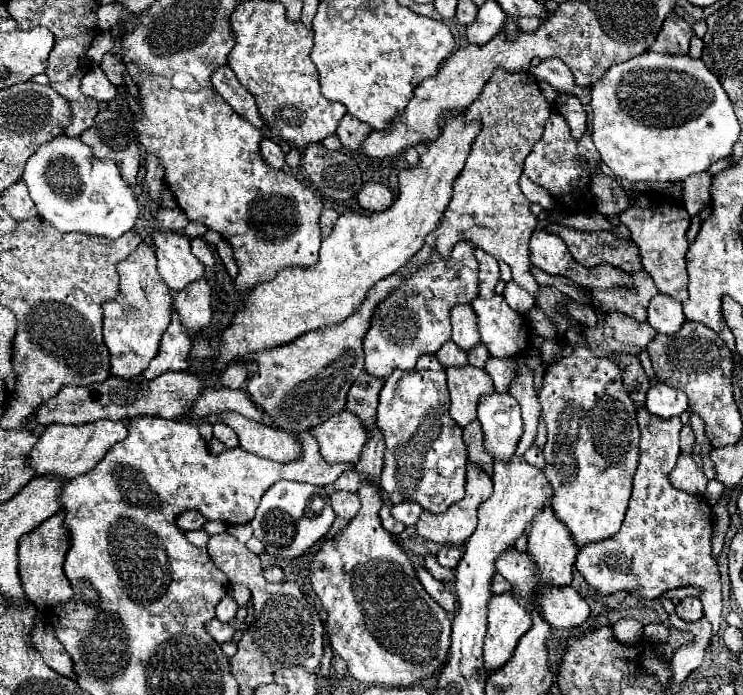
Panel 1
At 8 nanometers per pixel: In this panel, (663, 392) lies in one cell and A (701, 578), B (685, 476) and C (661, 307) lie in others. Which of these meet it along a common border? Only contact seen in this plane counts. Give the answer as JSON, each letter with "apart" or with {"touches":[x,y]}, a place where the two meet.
{"A":{"touches":[656,416]},"B":"apart","C":"apart"}

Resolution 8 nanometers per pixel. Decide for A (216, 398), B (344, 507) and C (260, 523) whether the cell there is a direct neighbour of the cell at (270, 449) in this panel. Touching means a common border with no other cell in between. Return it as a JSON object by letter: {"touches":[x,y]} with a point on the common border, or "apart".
{"A":{"touches":[246,417]},"B":"apart","C":"apart"}

